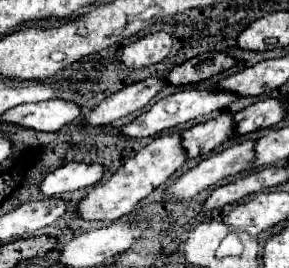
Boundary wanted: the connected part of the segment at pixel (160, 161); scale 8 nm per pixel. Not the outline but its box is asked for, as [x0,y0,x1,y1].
[78,132,188,220]

